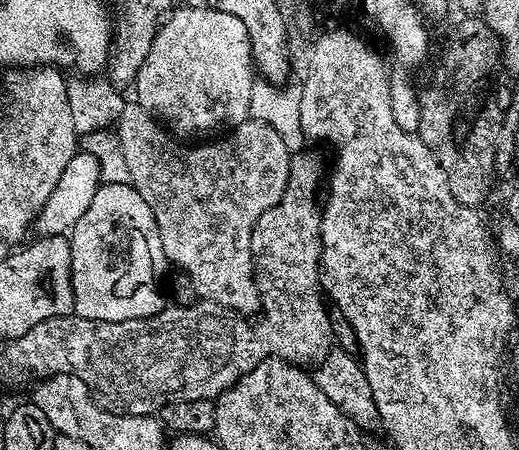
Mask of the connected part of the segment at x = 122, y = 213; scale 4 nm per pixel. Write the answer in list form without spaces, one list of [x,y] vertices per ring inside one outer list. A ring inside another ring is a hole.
[[[102,182],[91,205],[71,230],[69,248],[73,310],[79,317],[95,321],[131,321],[151,317],[166,307],[166,288],[157,284],[167,268],[163,241],[159,241],[159,225],[151,213],[151,205],[147,205],[147,201],[143,201],[141,194],[128,182]]]

